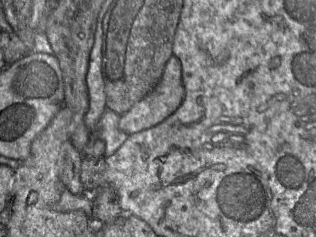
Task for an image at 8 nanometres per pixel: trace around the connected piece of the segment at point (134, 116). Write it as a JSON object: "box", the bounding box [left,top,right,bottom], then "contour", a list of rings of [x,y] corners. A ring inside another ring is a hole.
{"box":[118,55,184,135],"contour":[[[172,55],[156,87],[121,115],[118,127],[127,135],[152,128],[172,115],[184,99],[182,65],[180,60]]]}

